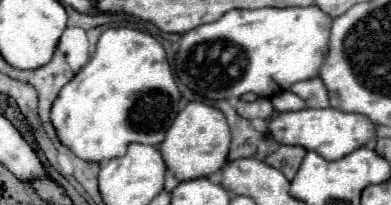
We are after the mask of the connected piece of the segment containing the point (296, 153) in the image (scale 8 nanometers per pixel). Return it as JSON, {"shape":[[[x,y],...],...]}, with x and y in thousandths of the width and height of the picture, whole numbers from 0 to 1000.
{"shape":[[[716,707],[711,737],[701,737],[701,746],[691,746],[680,766],[680,795],[696,805],[696,815],[706,815],[706,824],[721,824],[726,854],[731,854],[731,873],[747,883],[752,854],[757,854],[757,834],[762,834],[762,815],[767,815],[767,795],[772,795],[772,776],[777,776],[777,756],[783,756],[777,717]]]}

